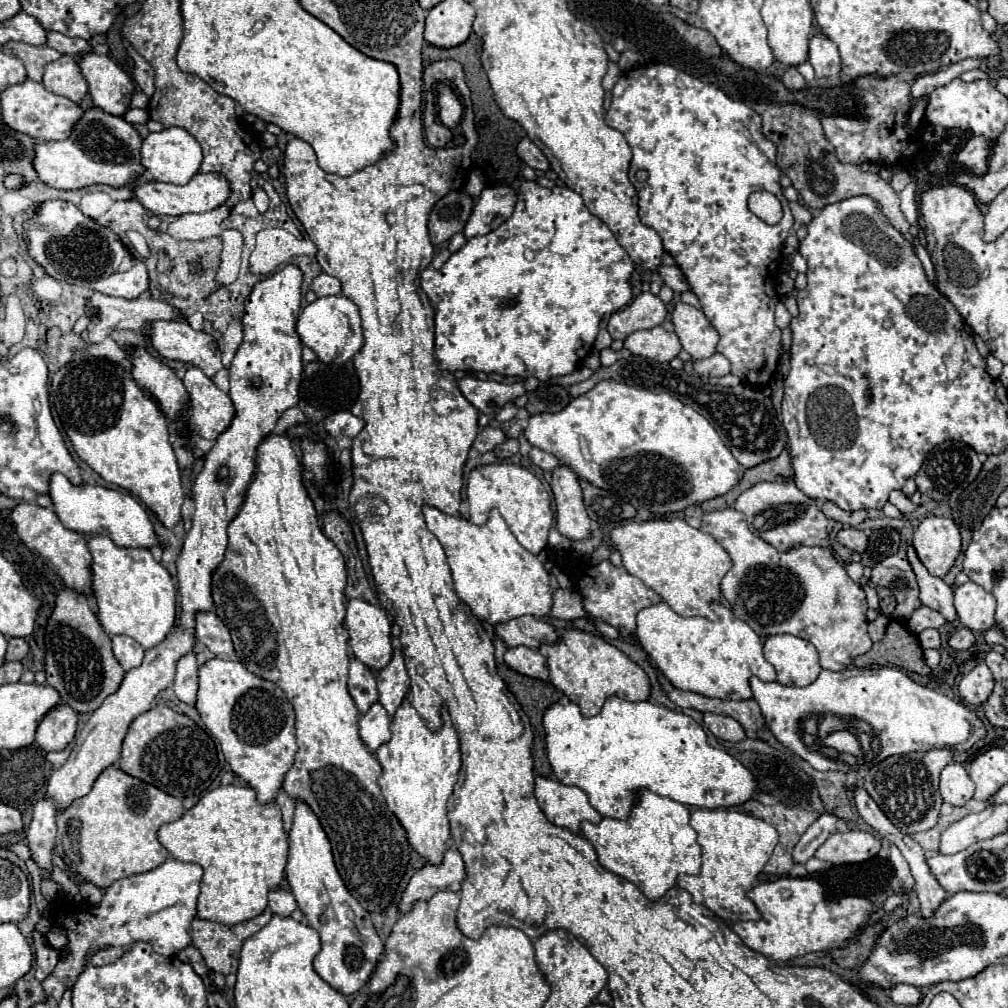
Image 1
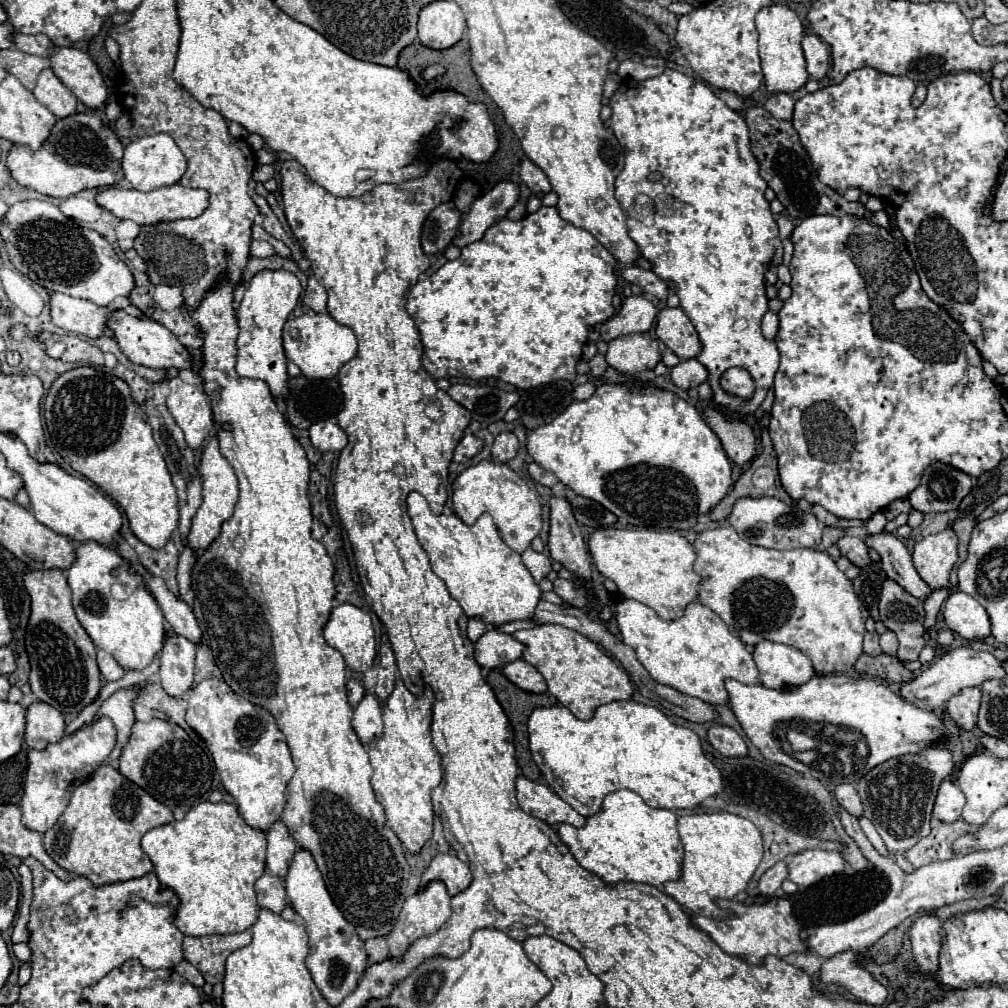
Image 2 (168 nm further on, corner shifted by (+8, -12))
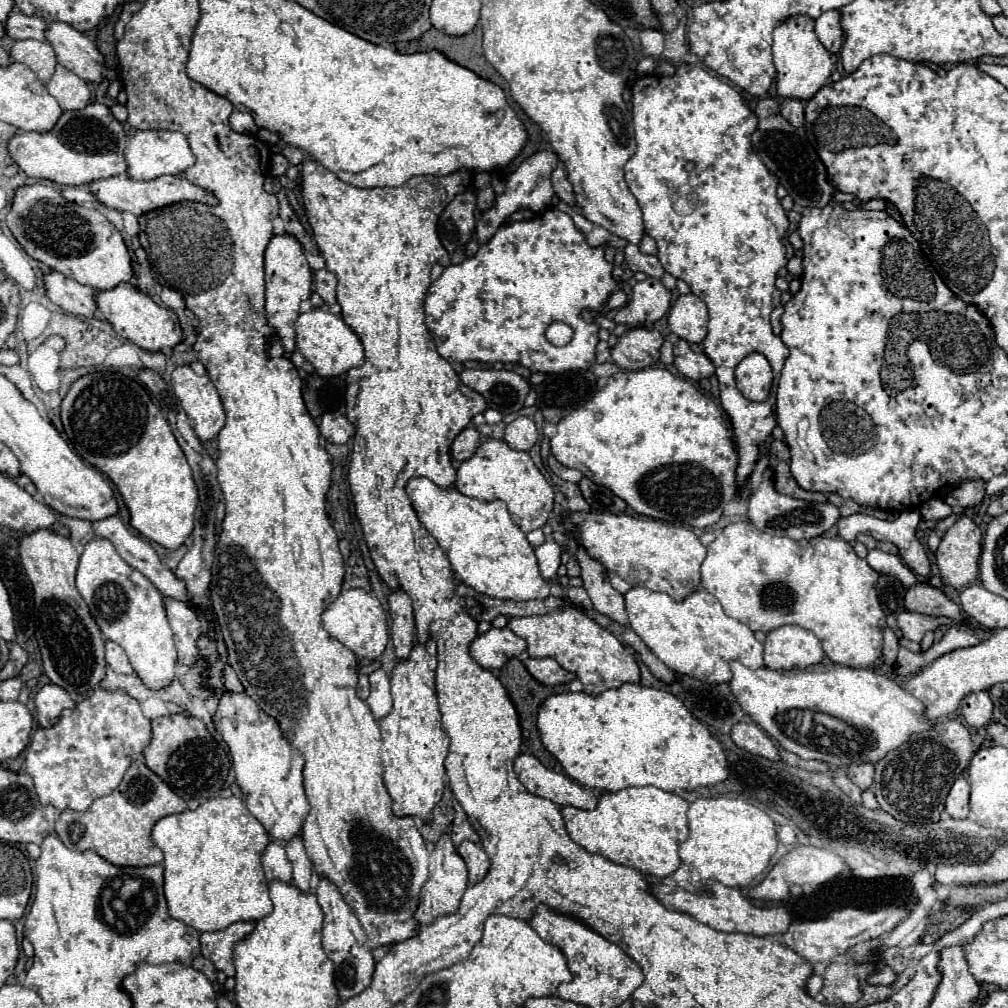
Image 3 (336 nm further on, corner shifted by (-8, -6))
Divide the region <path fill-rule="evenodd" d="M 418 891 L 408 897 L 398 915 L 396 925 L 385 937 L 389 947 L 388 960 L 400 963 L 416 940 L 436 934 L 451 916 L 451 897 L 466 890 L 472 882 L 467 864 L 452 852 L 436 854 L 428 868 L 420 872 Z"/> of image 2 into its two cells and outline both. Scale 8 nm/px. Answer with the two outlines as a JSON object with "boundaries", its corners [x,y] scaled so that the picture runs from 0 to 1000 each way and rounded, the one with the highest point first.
{"boundaries":[[[[448,845],[433,847],[425,861],[417,865],[415,884],[420,883],[431,874],[438,874],[443,881],[444,888],[449,890],[462,883],[468,875],[468,867],[463,857],[456,854]]],[[[428,875],[420,885],[409,887],[401,894],[393,918],[382,930],[386,939],[385,952],[397,955],[413,933],[433,927],[446,909],[447,889],[444,888],[443,881],[439,875]]]]}

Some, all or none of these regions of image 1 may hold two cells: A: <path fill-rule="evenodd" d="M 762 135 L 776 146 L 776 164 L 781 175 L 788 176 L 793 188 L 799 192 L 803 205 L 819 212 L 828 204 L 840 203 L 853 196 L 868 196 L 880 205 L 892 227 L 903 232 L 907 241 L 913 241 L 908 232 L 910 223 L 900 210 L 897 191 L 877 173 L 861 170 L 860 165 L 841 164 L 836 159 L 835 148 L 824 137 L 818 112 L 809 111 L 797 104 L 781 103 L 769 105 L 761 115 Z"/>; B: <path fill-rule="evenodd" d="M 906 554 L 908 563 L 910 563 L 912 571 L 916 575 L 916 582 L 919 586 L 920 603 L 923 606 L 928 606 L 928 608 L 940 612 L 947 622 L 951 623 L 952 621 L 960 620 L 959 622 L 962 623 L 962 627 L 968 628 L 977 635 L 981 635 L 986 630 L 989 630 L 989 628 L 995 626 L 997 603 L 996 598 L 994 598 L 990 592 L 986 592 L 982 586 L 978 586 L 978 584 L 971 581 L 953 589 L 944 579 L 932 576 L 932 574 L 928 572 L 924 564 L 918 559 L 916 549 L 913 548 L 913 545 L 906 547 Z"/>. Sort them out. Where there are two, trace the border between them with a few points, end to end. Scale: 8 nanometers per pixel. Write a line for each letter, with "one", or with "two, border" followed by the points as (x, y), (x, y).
A: one
B: two, border (953, 589), (952, 602), (957, 619)

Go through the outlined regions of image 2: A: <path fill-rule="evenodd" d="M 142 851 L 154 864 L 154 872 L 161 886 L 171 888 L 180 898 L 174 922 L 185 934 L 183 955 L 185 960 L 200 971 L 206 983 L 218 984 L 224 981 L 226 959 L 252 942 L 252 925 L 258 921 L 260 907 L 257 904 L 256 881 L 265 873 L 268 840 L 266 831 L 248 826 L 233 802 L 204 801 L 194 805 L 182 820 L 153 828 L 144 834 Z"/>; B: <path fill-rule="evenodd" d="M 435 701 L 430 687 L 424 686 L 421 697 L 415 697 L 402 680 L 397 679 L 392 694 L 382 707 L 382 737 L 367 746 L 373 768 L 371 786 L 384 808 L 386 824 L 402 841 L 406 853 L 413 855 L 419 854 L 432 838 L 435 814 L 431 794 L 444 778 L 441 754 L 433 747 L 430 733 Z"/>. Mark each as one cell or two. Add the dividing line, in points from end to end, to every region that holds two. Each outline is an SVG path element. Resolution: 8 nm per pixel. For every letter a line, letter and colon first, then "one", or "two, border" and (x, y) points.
A: two, border (250, 929), (227, 934), (214, 933), (185, 936)
B: one

